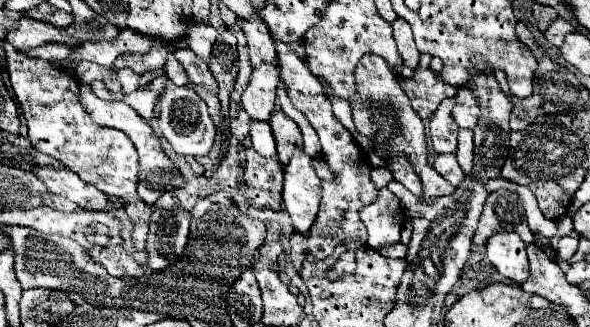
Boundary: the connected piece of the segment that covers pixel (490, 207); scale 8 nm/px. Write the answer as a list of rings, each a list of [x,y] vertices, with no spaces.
[[[503,188],[489,194],[473,242],[485,244],[487,238],[495,232],[517,232],[525,244],[535,242],[535,236],[525,220],[525,210],[521,206],[523,200],[519,198],[517,192]]]

